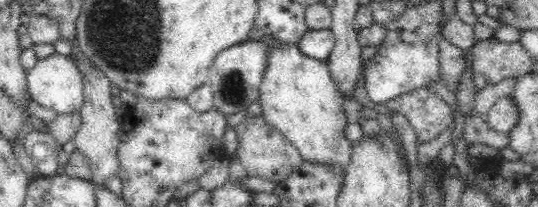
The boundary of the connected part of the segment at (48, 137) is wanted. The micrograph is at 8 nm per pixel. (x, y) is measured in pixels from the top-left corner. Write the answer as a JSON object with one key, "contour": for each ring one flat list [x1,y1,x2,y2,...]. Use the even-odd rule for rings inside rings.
{"contour":[[28,130,24,140,25,151,41,177,55,176,60,145,49,132]]}

